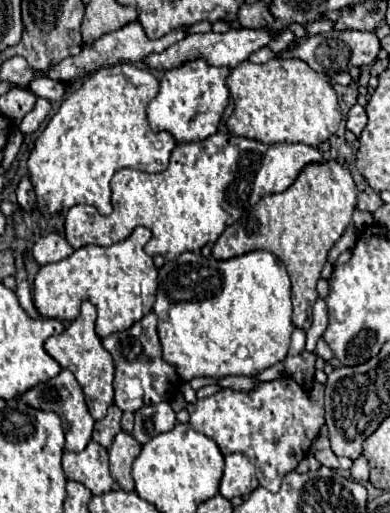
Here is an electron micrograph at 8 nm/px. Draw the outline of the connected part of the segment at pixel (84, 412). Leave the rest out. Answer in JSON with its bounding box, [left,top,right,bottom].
[19,370,95,452]

